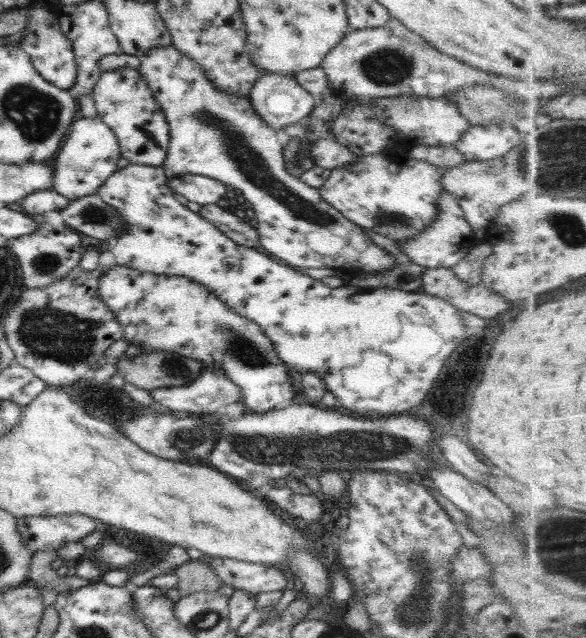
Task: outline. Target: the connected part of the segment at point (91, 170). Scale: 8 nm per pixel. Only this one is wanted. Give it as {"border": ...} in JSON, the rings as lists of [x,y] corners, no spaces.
{"border":[[[78,115],[71,123],[68,137],[59,150],[57,164],[53,170],[53,190],[67,197],[70,201],[79,197],[95,194],[117,167],[121,157],[117,136],[98,116],[87,118]]]}

